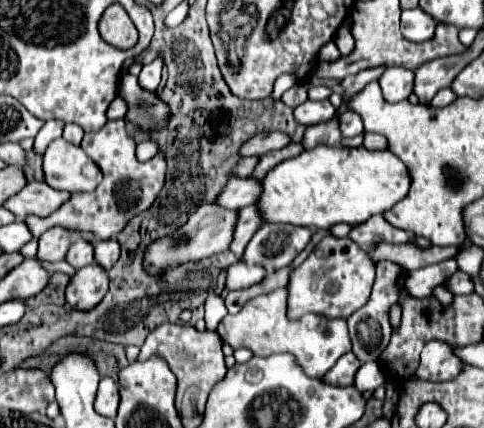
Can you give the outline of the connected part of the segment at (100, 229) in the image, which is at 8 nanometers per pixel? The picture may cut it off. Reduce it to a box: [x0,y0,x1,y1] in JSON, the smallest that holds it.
[21,119,165,257]

